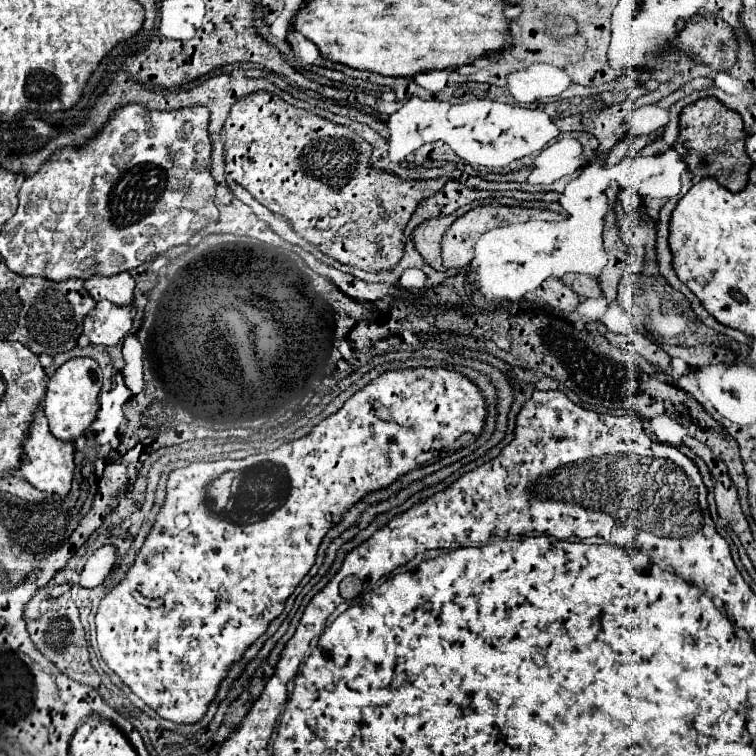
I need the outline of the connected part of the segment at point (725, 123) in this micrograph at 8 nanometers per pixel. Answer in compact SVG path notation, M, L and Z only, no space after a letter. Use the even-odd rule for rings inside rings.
M716 97L700 99L680 113L680 137L674 149L684 157L688 169L698 177L712 177L728 191L744 189L748 171L752 167L750 157L744 151L744 127L740 113L724 107ZM716 149L720 153L716 153Z

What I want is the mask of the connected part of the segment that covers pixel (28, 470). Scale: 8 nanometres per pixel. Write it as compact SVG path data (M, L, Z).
M42 407L36 409L36 425L32 425L32 437L28 439L28 443L24 447L24 461L20 463L22 477L32 487L36 487L40 491L66 497L70 493L70 487L72 487L74 467L76 467L74 465L74 445L56 439L48 429L48 421L42 413Z

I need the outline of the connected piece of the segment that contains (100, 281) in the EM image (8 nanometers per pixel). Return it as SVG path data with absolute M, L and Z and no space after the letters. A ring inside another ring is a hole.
M118 273L112 277L92 277L84 281L86 291L94 301L110 301L120 307L130 307L134 297L134 279L130 273Z

